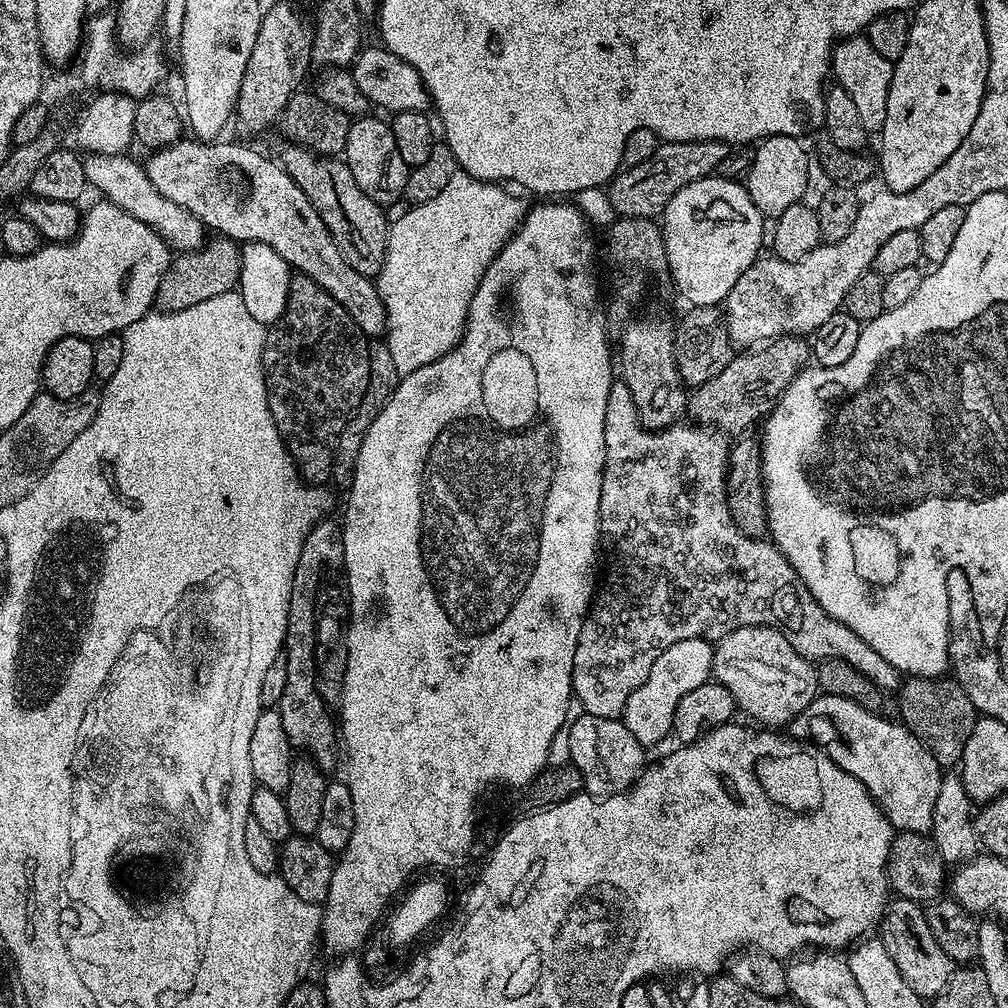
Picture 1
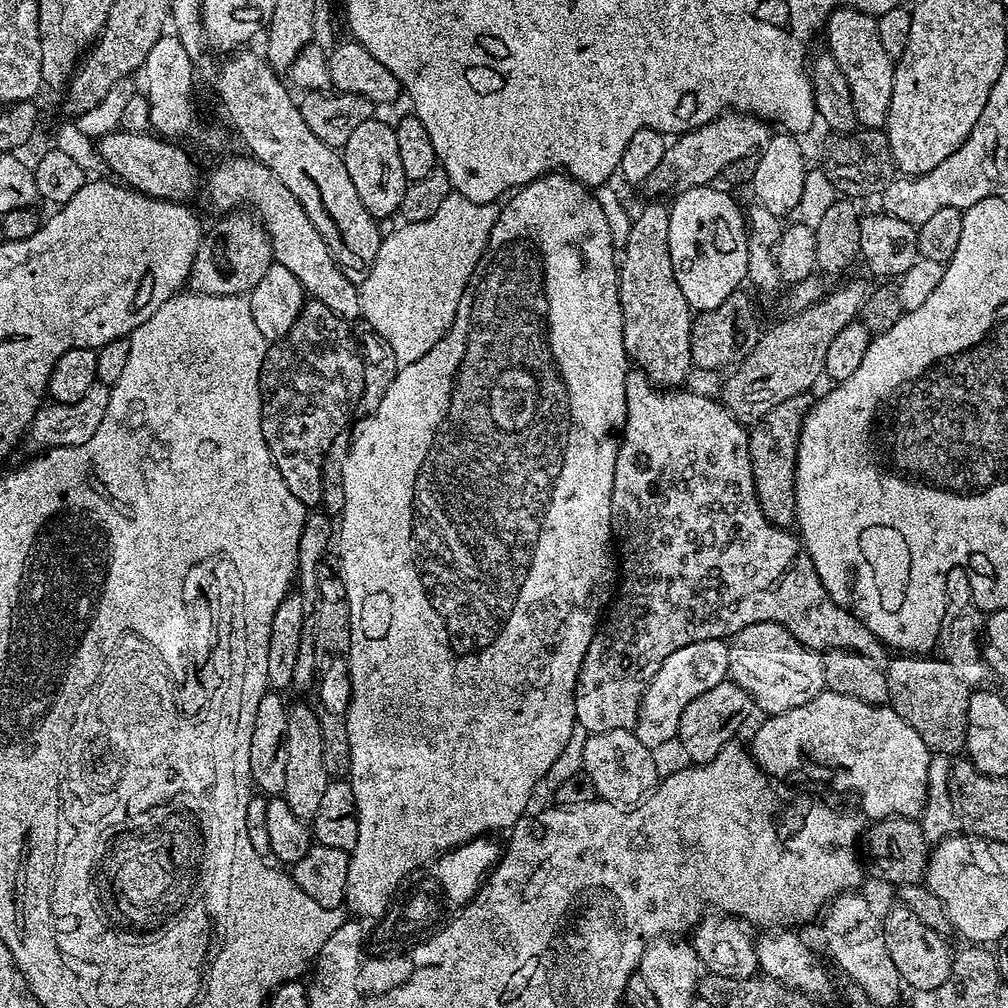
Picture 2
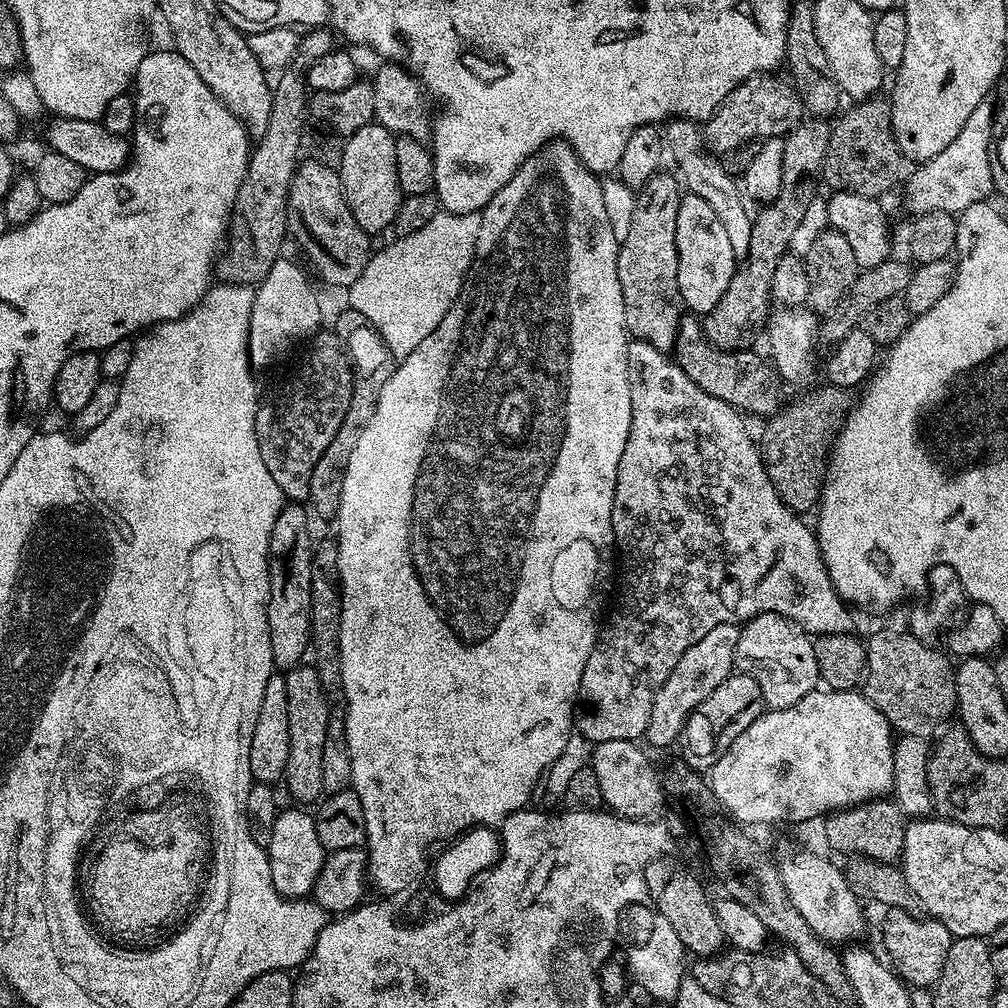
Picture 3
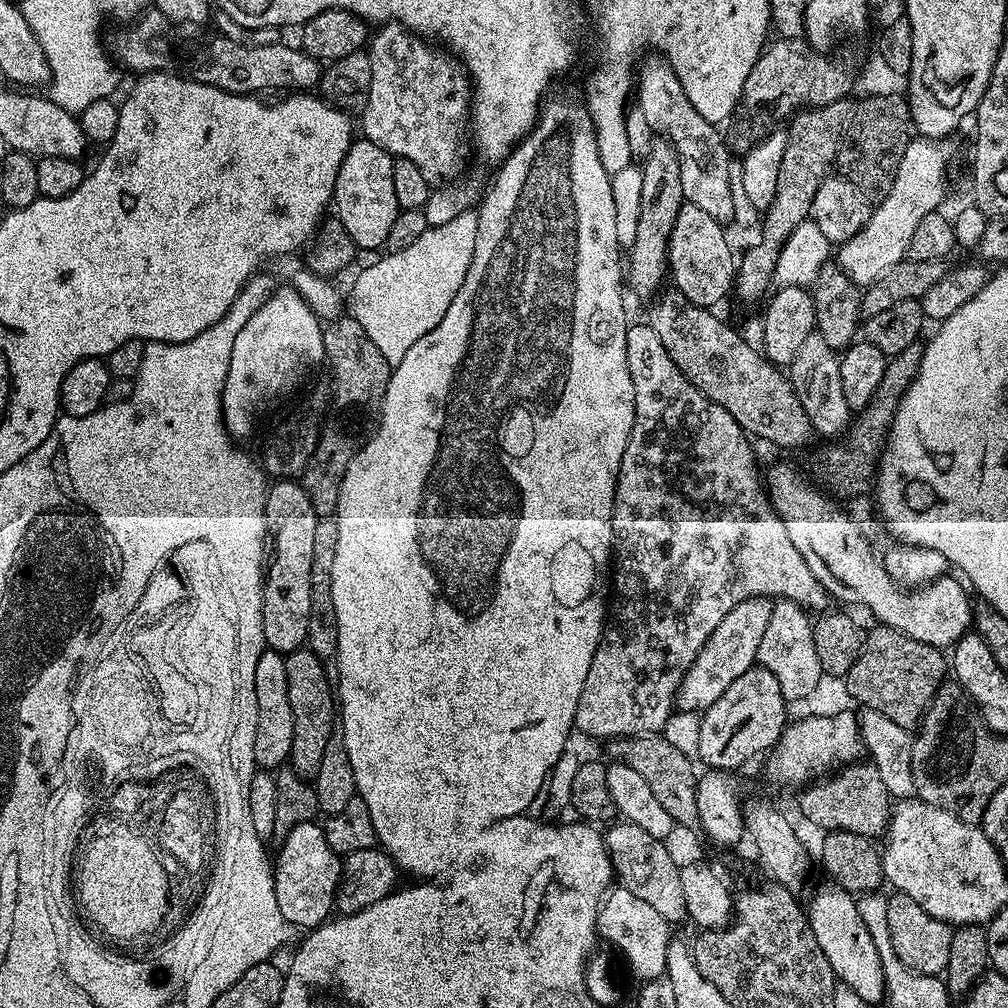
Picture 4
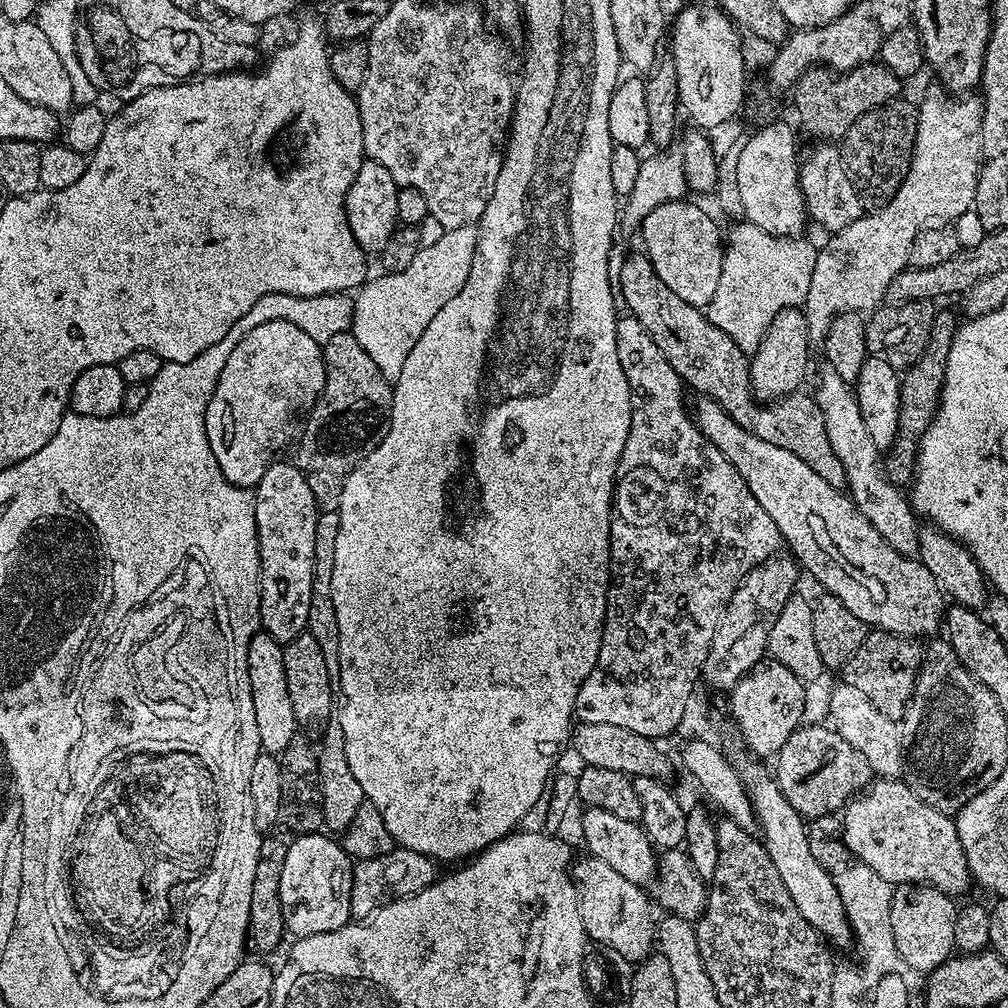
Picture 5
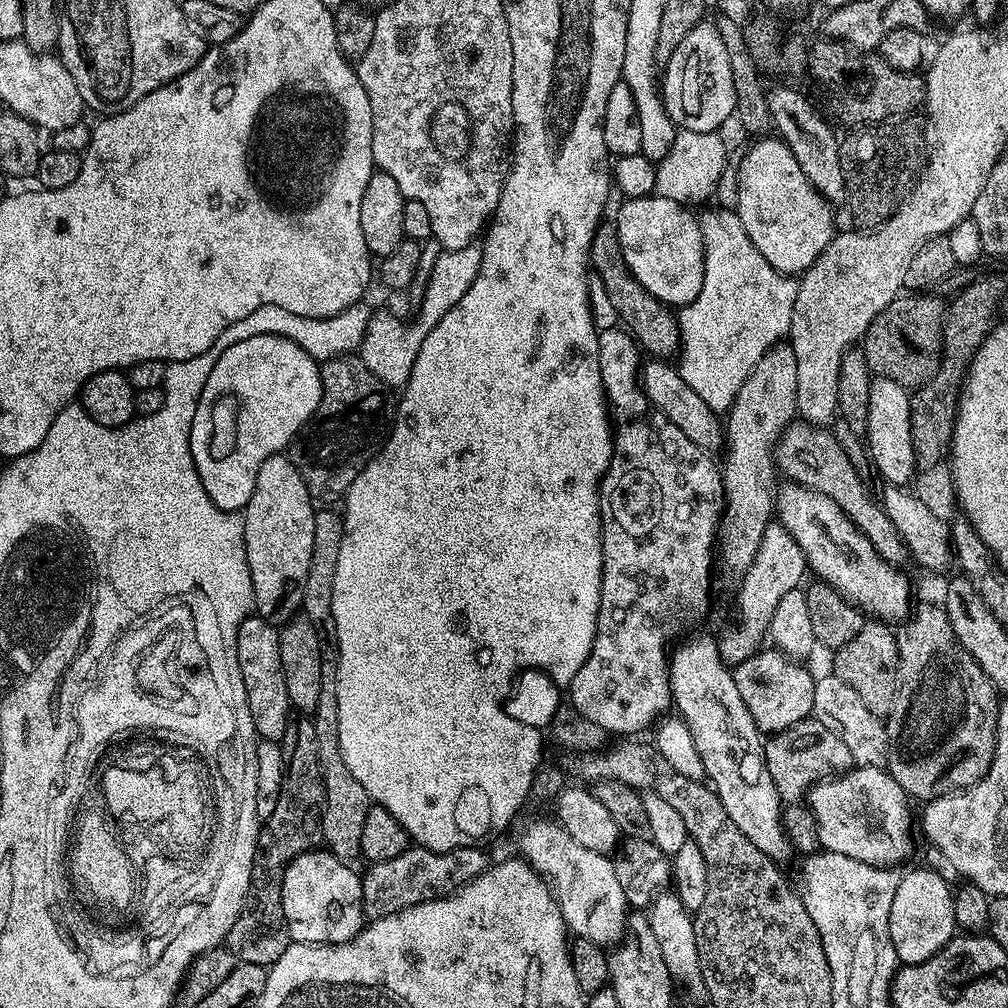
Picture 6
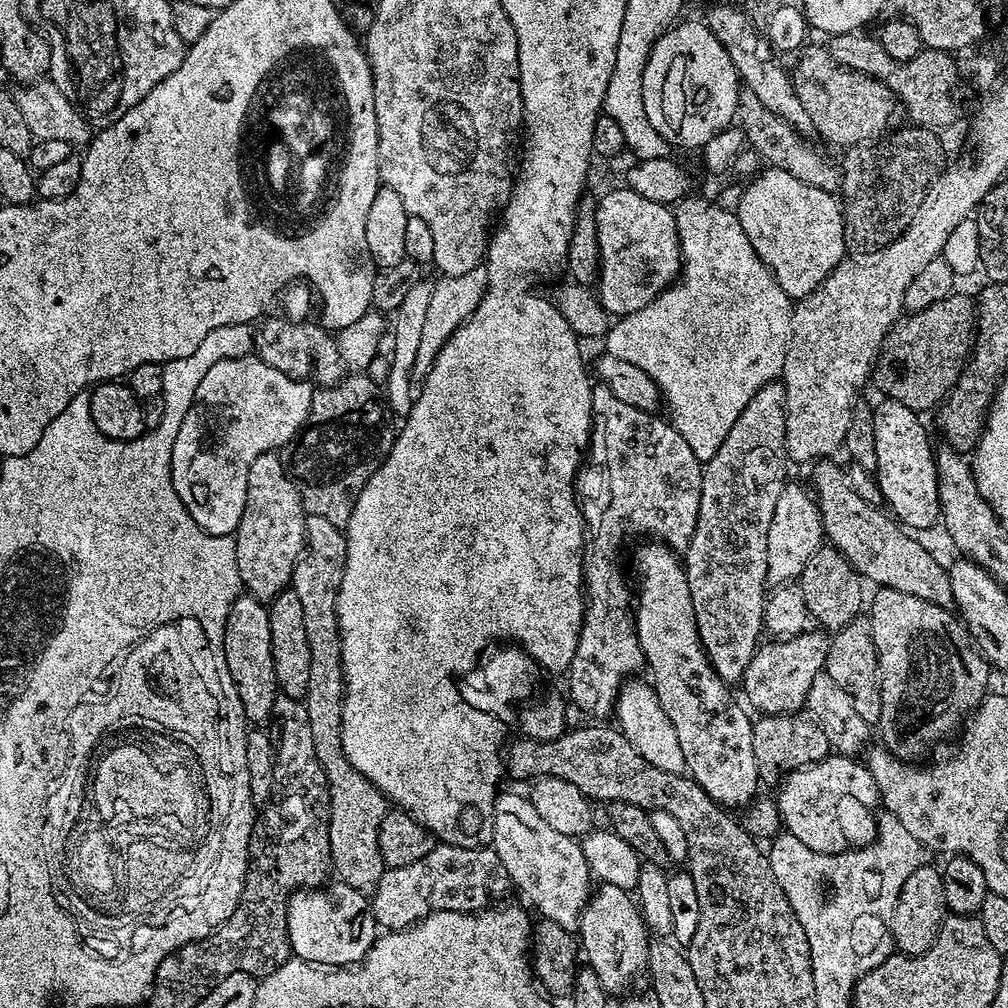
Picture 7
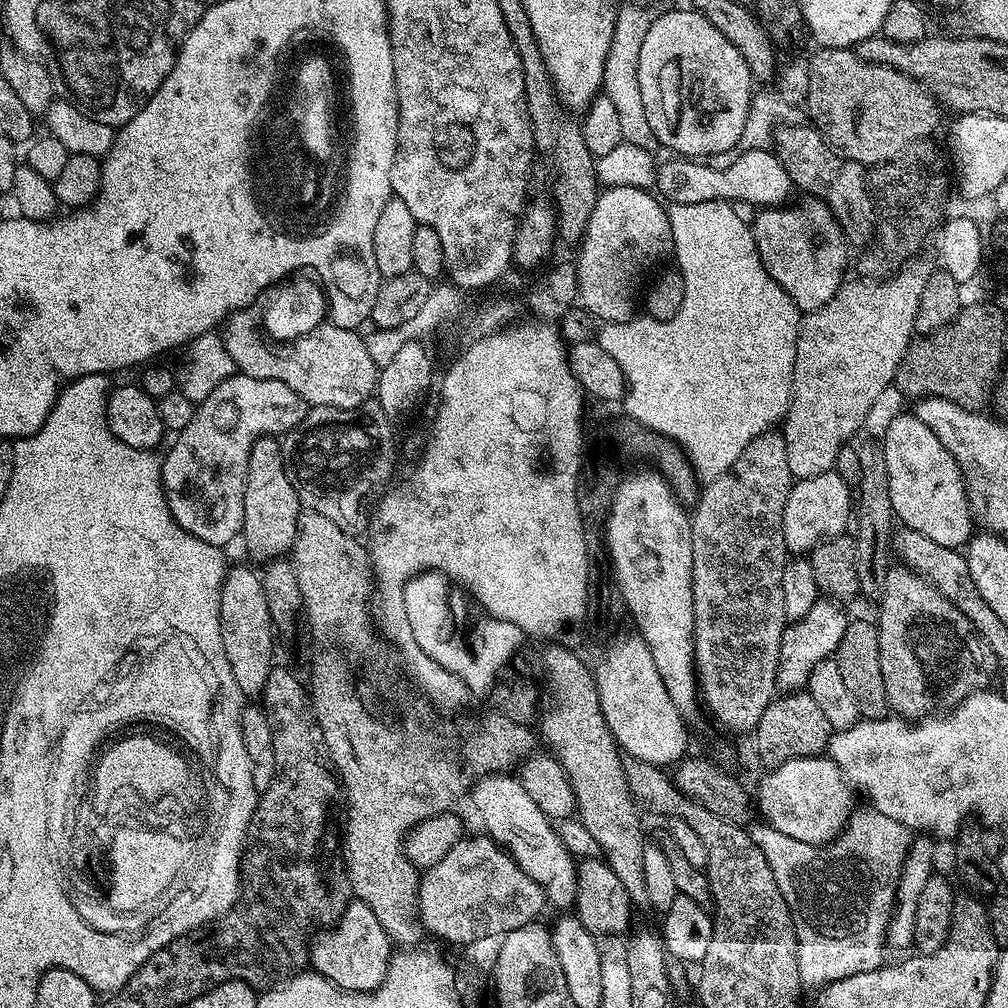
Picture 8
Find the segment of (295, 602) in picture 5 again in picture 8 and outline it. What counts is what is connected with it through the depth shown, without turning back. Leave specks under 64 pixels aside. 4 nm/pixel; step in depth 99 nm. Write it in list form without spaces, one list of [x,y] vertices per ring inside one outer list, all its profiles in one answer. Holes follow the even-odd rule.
[[[275,435],[260,436],[250,450],[248,469],[244,479],[244,527],[242,541],[252,560],[279,560],[291,553],[296,528],[302,513],[298,494],[286,478],[281,441]]]

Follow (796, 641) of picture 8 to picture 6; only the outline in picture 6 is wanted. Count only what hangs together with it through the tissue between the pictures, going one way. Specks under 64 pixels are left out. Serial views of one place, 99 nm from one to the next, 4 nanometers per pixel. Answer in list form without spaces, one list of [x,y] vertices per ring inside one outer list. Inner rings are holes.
[[[757,650],[734,668],[738,694],[742,694],[742,702],[746,702],[750,718],[754,718],[757,728],[764,734],[775,734],[794,726],[799,720],[809,719],[813,715],[816,686],[814,676],[804,669],[803,663],[779,650],[771,651]]]

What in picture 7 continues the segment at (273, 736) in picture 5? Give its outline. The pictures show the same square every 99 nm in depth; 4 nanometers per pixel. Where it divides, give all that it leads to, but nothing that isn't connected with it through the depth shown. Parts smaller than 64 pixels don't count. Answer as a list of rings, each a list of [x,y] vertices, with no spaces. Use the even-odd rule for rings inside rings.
[[[249,594],[238,596],[224,621],[224,631],[228,669],[232,674],[234,692],[240,696],[244,707],[243,716],[253,725],[264,726],[272,716],[272,707],[275,706],[277,698],[280,698],[268,608]]]

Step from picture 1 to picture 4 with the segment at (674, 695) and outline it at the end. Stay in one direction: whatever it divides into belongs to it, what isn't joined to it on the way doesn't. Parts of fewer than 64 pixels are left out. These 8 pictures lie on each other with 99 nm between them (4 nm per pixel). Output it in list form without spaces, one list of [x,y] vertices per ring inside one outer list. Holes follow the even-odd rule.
[[[752,596],[746,602],[738,602],[720,625],[710,634],[708,641],[702,646],[698,658],[690,666],[688,673],[682,678],[680,688],[676,691],[675,707],[684,712],[703,713],[705,708],[714,706],[718,698],[734,678],[746,674],[757,663],[758,642],[762,642],[762,633],[766,630],[766,622],[770,620],[773,601],[767,596]]]

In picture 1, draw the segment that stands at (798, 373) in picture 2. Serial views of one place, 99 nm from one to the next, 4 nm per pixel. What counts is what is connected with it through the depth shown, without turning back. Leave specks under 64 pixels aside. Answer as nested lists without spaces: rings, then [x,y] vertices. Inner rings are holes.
[[[780,336],[763,346],[741,351],[733,355],[722,374],[714,374],[710,382],[695,385],[687,415],[701,425],[715,426],[724,434],[747,433],[751,424],[759,425],[767,417],[786,386],[790,386],[792,379],[804,371],[809,360],[809,345],[799,336]]]

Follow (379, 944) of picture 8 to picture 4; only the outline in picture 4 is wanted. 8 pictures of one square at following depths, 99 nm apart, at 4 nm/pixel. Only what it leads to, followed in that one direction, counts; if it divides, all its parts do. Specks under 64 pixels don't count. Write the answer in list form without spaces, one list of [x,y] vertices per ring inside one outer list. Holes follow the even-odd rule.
[[[319,823],[296,825],[288,835],[292,838],[288,840],[288,848],[283,847],[274,860],[278,910],[282,910],[293,929],[311,930],[320,927],[333,915],[342,860],[330,850]]]

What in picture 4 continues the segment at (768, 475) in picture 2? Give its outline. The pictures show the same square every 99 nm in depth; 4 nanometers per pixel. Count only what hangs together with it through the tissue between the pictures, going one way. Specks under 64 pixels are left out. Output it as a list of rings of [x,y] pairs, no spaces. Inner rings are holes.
[[[917,342],[906,346],[906,350],[902,350],[895,358],[889,359],[886,370],[882,374],[882,382],[874,394],[872,403],[851,421],[851,425],[847,429],[848,444],[842,445],[841,448],[824,448],[821,450],[820,457],[816,460],[816,472],[820,475],[821,480],[819,483],[821,485],[829,484],[833,488],[831,491],[837,497],[848,496],[851,492],[858,491],[860,484],[871,485],[873,483],[876,465],[880,459],[880,453],[886,447],[888,429],[892,426],[896,407],[908,389],[908,383],[915,376],[916,368],[920,364],[923,353],[924,344]]]

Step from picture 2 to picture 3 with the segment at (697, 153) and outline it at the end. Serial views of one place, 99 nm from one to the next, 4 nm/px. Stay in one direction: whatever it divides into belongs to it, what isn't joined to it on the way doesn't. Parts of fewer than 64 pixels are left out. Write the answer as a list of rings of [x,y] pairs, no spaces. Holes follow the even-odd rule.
[[[757,74],[739,84],[716,113],[703,125],[703,141],[713,153],[723,154],[752,141],[783,138],[805,119],[806,109],[800,93],[780,74]]]

